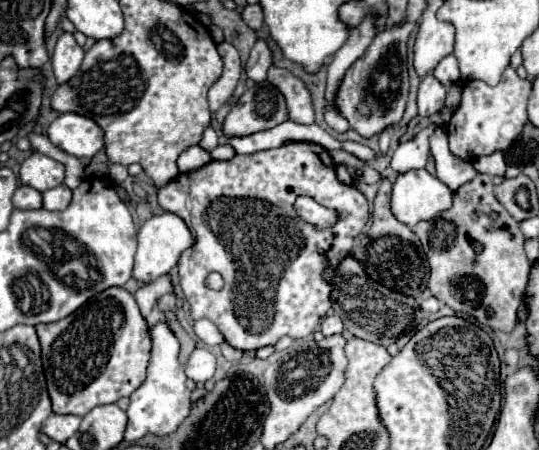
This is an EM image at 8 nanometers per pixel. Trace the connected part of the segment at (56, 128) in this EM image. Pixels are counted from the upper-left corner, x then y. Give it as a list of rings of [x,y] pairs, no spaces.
[[[75,113],[59,115],[49,125],[47,137],[55,147],[79,159],[91,159],[97,151],[103,149],[103,135],[97,123]]]

